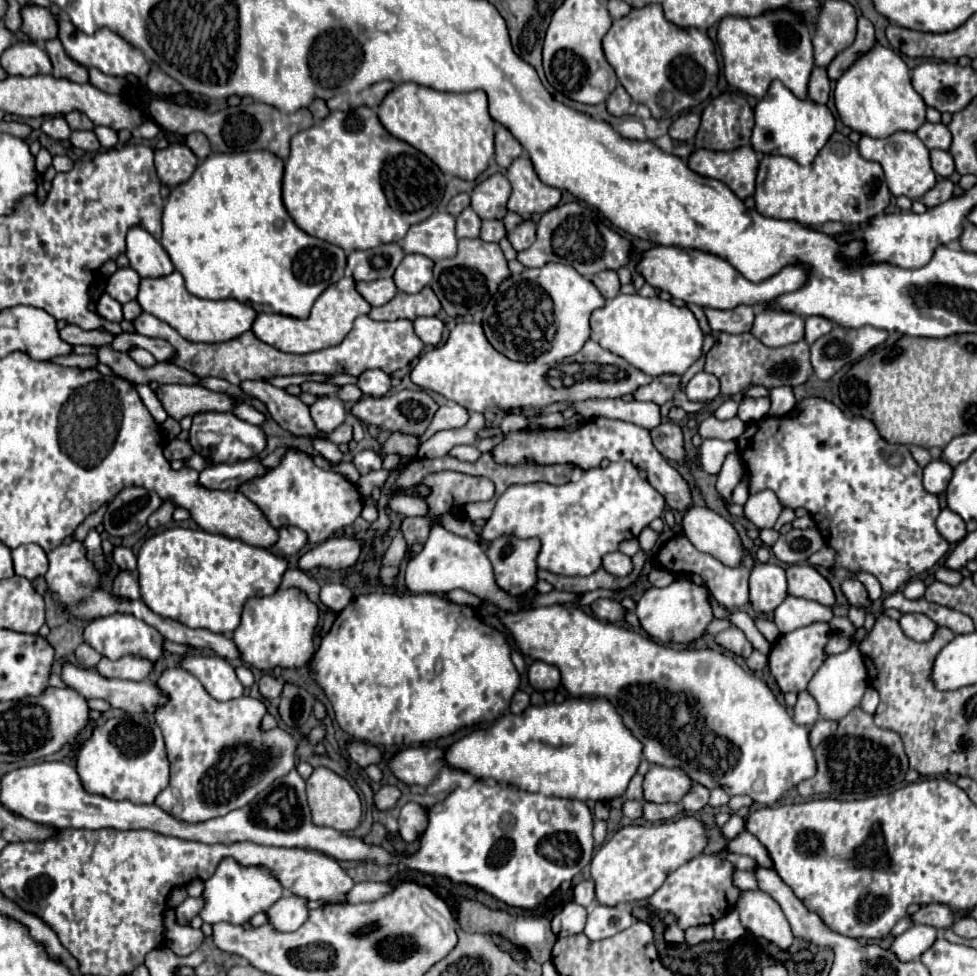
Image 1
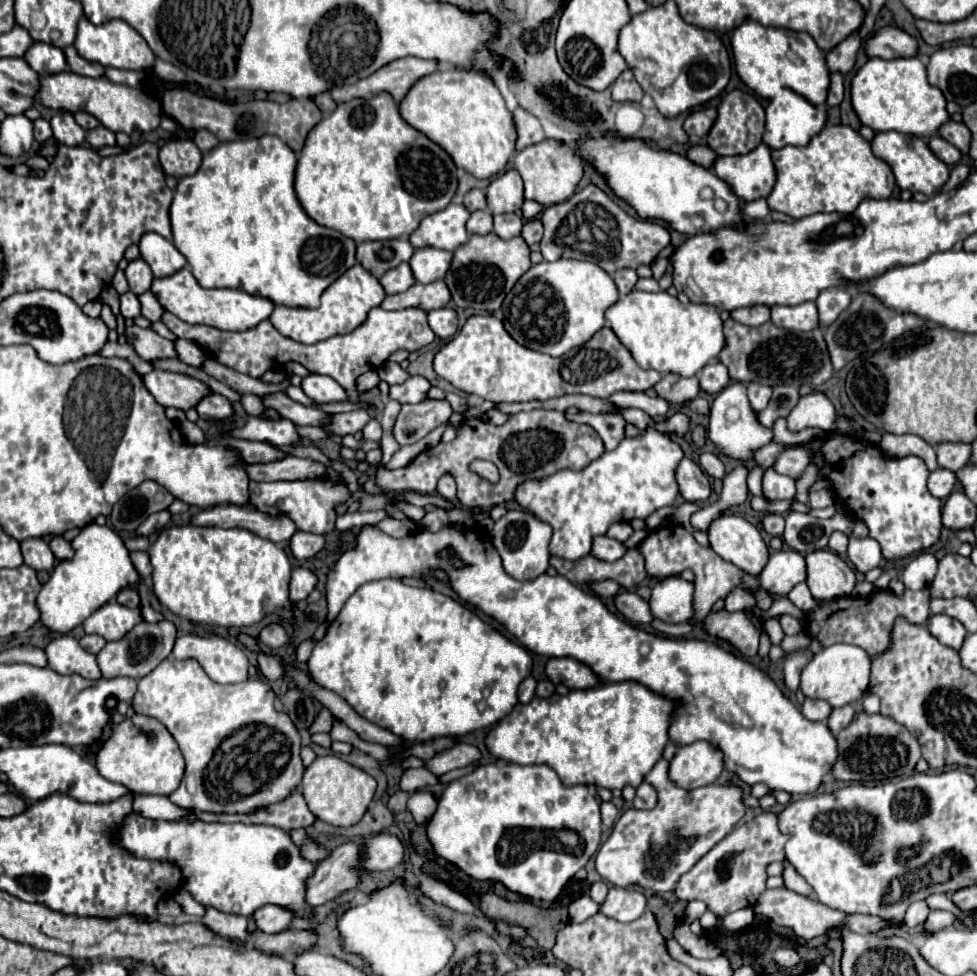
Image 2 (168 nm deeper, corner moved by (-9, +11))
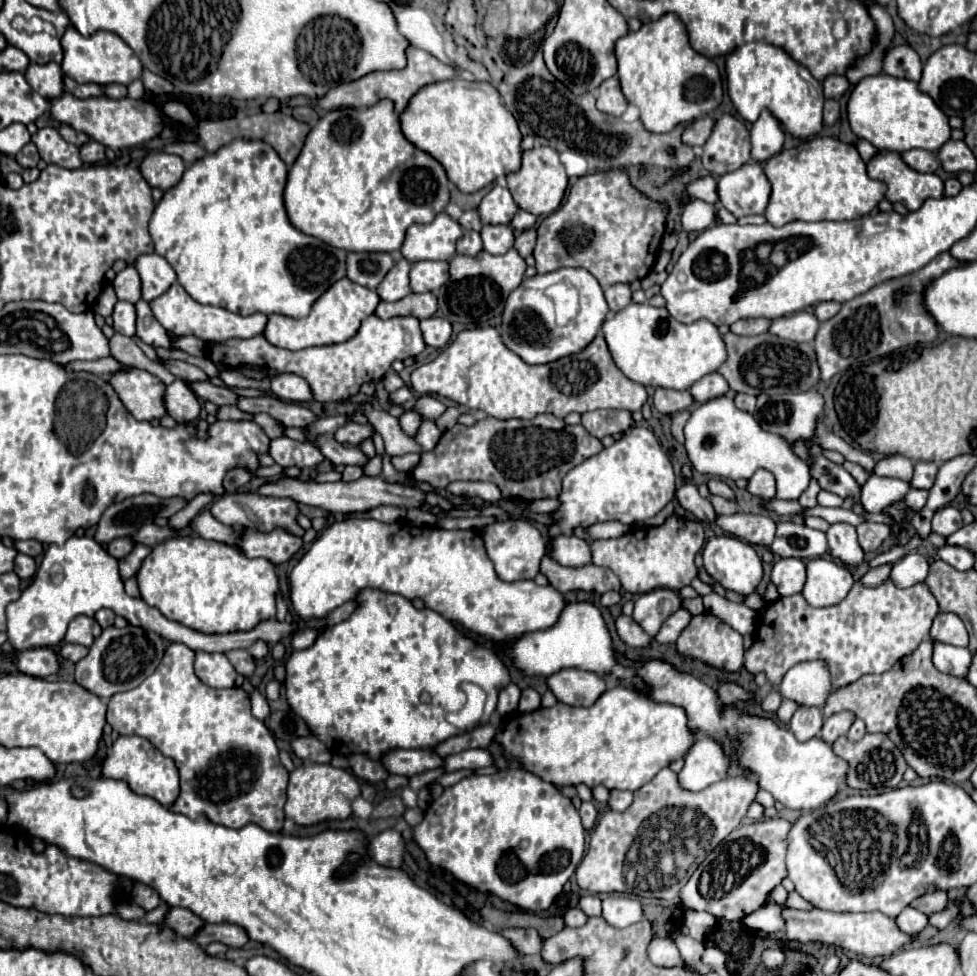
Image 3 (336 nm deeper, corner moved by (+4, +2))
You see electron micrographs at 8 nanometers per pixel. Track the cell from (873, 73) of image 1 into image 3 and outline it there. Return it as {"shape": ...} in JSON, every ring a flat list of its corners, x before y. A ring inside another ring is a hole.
{"shape":[[889,74,863,78,851,92,847,114,851,130,879,150,905,152,923,148,929,152,939,152,941,146,951,138,949,118,939,110,933,98,923,94,917,88,917,82,893,78]]}

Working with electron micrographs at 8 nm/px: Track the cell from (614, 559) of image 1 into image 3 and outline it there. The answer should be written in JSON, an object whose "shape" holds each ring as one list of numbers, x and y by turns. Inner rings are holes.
{"shape":[[553,536,549,538,549,554,555,562,561,566,585,566,591,562,591,550,587,540,581,540,577,536]]}

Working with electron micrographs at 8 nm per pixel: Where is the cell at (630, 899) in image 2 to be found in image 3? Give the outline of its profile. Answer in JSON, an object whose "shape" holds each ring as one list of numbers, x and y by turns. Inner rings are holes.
{"shape":[[605,896,603,898,603,918,611,922,611,926,625,928,643,920,641,902,625,896]]}

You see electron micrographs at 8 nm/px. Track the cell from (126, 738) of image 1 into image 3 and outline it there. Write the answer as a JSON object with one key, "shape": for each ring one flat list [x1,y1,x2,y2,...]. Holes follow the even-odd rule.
{"shape":[[119,736,117,742,113,744,111,754,103,762,101,772,105,778,125,780,135,794,149,796,163,806,171,806,179,796,179,772,175,762,163,756,157,748,153,748,153,744,139,736]]}

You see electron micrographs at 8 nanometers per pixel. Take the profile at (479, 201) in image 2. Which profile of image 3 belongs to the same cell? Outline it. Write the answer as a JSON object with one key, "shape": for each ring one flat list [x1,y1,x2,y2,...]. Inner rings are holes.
{"shape":[[467,210,467,212,463,212,463,216,461,216,459,224,463,226,463,230,477,230,477,232,479,232,479,230,483,228,481,218,479,218,477,210]]}

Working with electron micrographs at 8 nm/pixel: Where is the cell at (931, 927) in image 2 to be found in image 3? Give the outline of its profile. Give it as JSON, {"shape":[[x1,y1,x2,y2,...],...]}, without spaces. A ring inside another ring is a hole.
{"shape":[[949,900,949,904,941,910,941,912,935,912,933,916,929,916,929,924,943,930,945,926,949,926,955,918,959,916,959,902,953,902]]}

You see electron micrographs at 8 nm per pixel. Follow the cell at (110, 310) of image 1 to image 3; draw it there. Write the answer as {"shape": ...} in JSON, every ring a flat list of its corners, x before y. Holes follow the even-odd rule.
{"shape":[[117,302,113,310,113,328,123,336,135,336,135,304]]}

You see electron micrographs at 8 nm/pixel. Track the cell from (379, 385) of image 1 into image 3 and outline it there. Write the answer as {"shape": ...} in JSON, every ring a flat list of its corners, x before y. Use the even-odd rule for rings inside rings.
{"shape":[[389,370,387,374,385,374,385,388,387,388,387,392,395,392,397,388,401,388,405,382,401,380,401,376,395,372,395,370]]}

